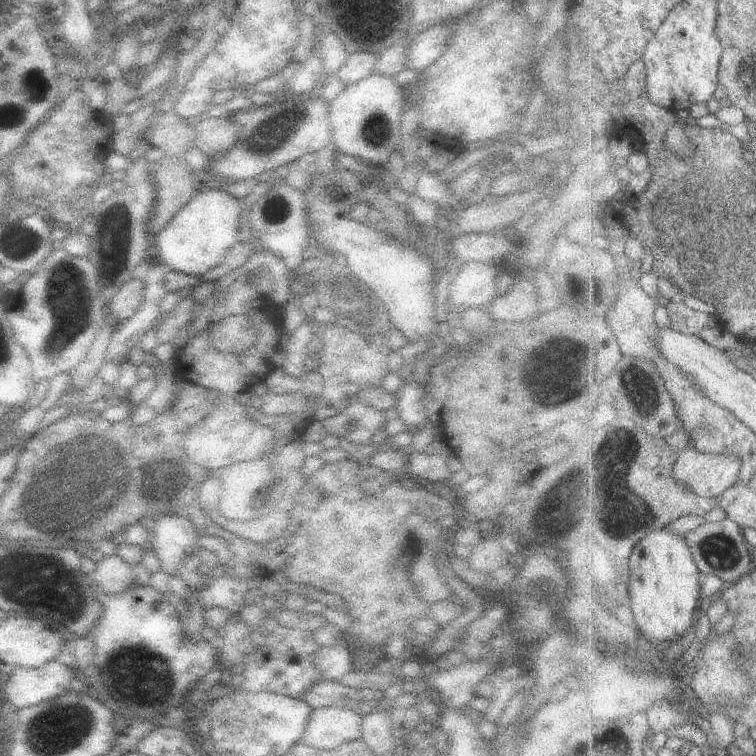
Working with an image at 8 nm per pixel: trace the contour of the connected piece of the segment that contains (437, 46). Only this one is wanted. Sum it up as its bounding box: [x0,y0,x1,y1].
[408,26,446,72]

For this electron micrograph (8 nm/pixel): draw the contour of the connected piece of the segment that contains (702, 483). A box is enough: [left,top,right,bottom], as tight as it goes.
[674,450,743,497]

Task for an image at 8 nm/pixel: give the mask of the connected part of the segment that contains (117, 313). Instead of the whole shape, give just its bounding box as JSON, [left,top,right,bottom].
[109,280,147,327]

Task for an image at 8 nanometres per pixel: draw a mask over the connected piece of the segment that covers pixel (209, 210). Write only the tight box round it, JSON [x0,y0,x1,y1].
[154,185,243,278]

